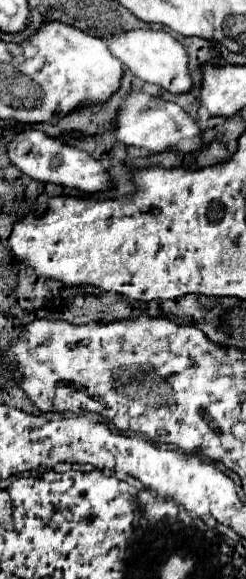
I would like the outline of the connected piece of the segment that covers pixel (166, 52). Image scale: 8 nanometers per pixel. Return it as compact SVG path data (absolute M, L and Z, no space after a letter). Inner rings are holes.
M129 30L111 36L105 40L109 50L133 72L133 76L141 78L143 82L157 84L173 94L191 92L193 80L189 74L189 54L187 50L167 32L161 30Z

